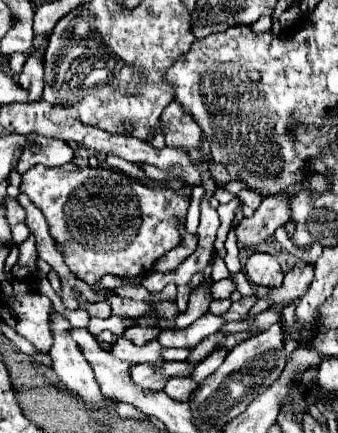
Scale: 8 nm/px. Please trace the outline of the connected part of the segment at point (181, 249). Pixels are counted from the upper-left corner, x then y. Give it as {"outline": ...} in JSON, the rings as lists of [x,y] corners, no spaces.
{"outline":[[[182,228],[182,236],[184,236],[182,244],[180,244],[178,248],[170,250],[164,258],[160,258],[160,260],[154,264],[154,270],[156,270],[156,272],[170,272],[170,270],[176,270],[176,268],[194,252],[194,248],[198,246],[198,238],[192,236],[192,234],[188,234],[184,228]]]}

